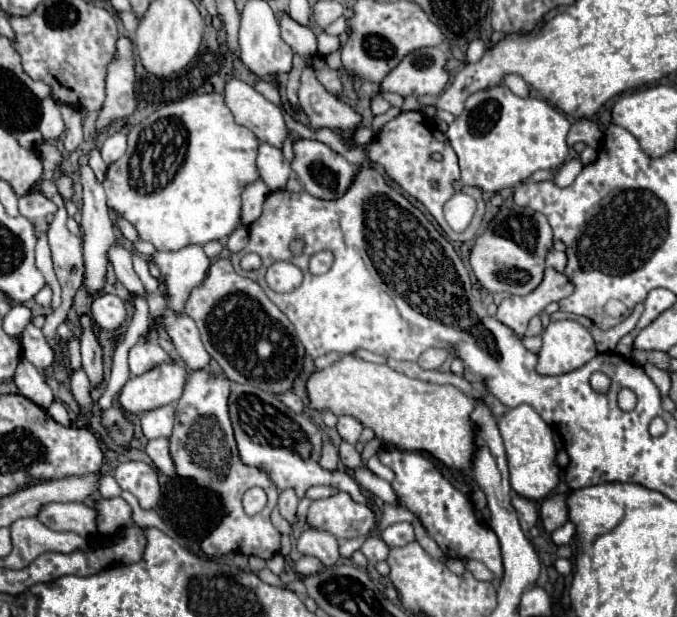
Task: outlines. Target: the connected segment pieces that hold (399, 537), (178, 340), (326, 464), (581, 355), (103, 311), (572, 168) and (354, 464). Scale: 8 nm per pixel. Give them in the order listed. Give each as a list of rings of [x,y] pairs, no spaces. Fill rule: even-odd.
[[[394,523],[382,531],[382,539],[386,541],[388,547],[404,547],[404,545],[416,541],[414,527],[412,527],[412,523]]]
[[[148,295],[150,315],[168,331],[172,343],[176,347],[176,357],[190,369],[200,371],[208,369],[210,355],[200,341],[200,331],[196,323],[188,315],[172,313],[160,295]]]
[[[326,439],[324,445],[322,445],[320,465],[322,465],[324,469],[336,469],[336,467],[338,467],[338,449],[332,445],[330,439]]]
[[[550,321],[542,331],[536,371],[540,375],[562,375],[582,367],[596,353],[590,331],[578,321]]]
[[[98,293],[92,297],[92,319],[106,331],[116,331],[126,323],[126,307],[118,295]]]
[[[570,159],[570,161],[566,161],[566,163],[556,171],[554,183],[556,183],[558,187],[568,187],[568,185],[572,185],[572,181],[576,179],[576,175],[578,175],[580,171],[582,171],[580,159]]]
[[[342,441],[340,445],[340,461],[344,463],[344,467],[350,467],[350,469],[358,469],[358,467],[366,467],[360,453],[354,449],[354,445]]]

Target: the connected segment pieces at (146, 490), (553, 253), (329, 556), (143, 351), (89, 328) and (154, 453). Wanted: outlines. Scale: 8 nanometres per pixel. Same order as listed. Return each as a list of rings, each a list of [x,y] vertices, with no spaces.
[[[126,461],[114,469],[114,479],[134,497],[142,509],[154,509],[160,499],[160,483],[156,471],[144,461]]]
[[[550,249],[548,251],[548,257],[546,257],[546,267],[552,267],[558,273],[562,273],[564,267],[566,267],[566,253],[564,251],[556,251],[556,249]]]
[[[308,529],[300,535],[296,549],[302,555],[312,555],[318,557],[326,567],[334,565],[340,555],[338,555],[338,541],[334,535],[326,533],[326,531],[318,531],[318,529]]]
[[[146,341],[146,343],[136,343],[130,349],[128,363],[132,375],[142,375],[152,367],[158,367],[160,363],[172,363],[172,357],[158,343]]]
[[[80,315],[80,327],[82,327],[82,369],[86,371],[92,385],[98,385],[102,381],[102,347],[94,333],[94,321],[90,315]]]
[[[152,439],[148,441],[144,453],[154,461],[154,465],[158,467],[160,473],[172,477],[174,475],[174,463],[170,459],[170,453],[168,453],[168,439]]]

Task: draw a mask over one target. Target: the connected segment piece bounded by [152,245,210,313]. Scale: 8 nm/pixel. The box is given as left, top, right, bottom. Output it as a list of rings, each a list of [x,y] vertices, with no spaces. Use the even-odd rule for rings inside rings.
[[[188,245],[180,251],[156,251],[152,263],[160,269],[160,281],[166,283],[166,303],[172,311],[184,313],[190,291],[200,285],[210,267],[210,259],[200,245]]]

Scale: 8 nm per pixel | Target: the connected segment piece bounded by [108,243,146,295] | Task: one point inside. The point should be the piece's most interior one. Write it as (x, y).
(121, 259)

